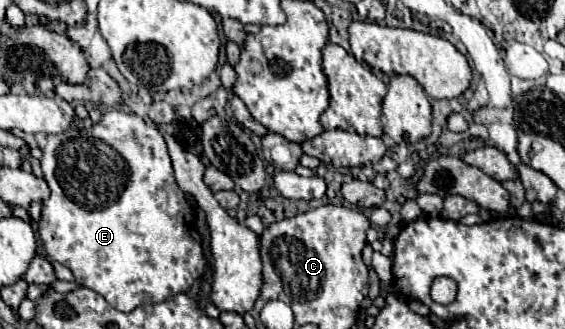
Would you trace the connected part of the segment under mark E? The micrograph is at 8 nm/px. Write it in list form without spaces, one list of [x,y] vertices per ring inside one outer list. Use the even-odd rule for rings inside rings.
[[[109,110],[109,112],[103,114],[99,124],[93,124],[91,130],[77,130],[75,126],[71,126],[69,130],[65,130],[61,134],[47,136],[47,144],[43,148],[43,158],[41,158],[41,168],[43,168],[45,180],[47,180],[49,188],[51,188],[51,196],[47,198],[47,202],[43,202],[43,214],[41,214],[41,220],[39,220],[39,236],[43,240],[43,248],[45,248],[47,256],[51,260],[67,266],[75,274],[75,282],[79,286],[87,286],[87,288],[99,292],[113,308],[123,310],[123,312],[131,312],[141,304],[163,302],[169,296],[175,296],[179,292],[187,292],[187,288],[197,278],[203,276],[203,272],[205,272],[205,256],[203,256],[199,234],[195,230],[193,208],[187,204],[185,194],[179,190],[179,186],[175,182],[171,158],[167,154],[167,144],[165,144],[161,132],[153,124],[147,126],[145,120],[139,118],[133,112]]]

